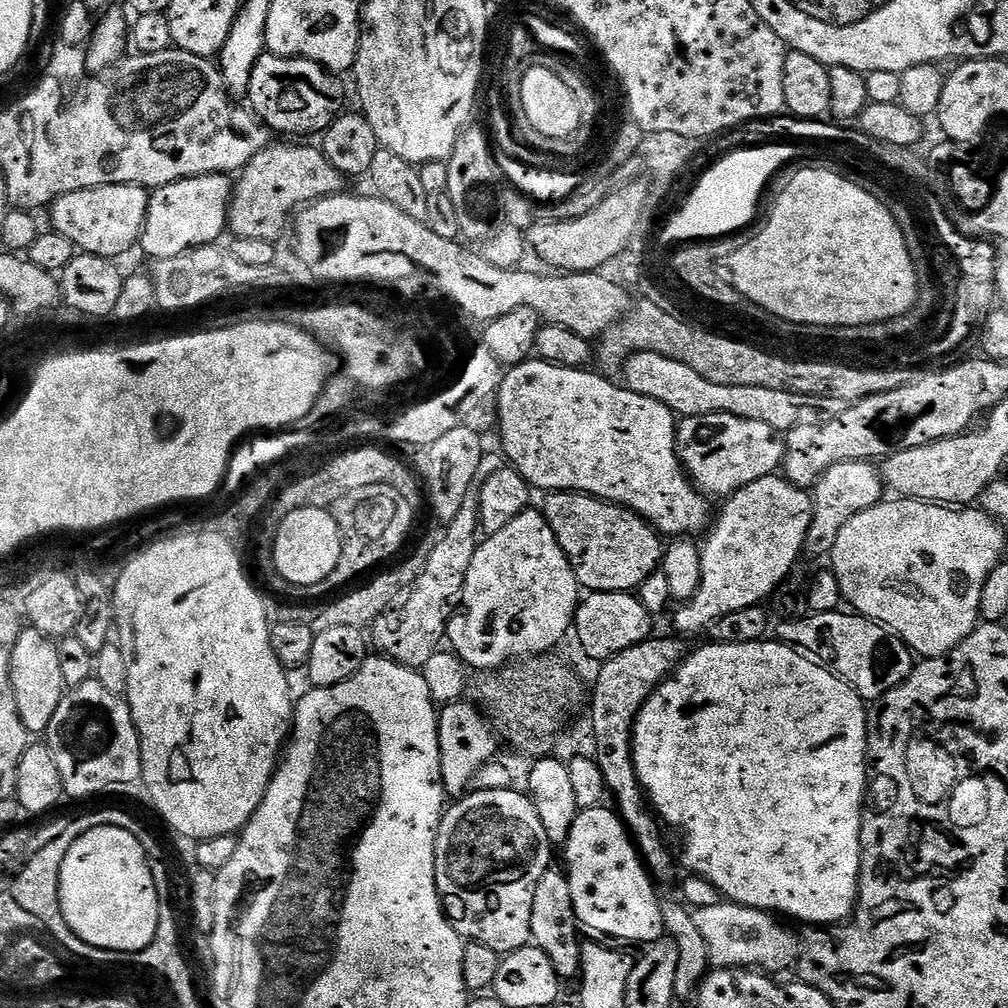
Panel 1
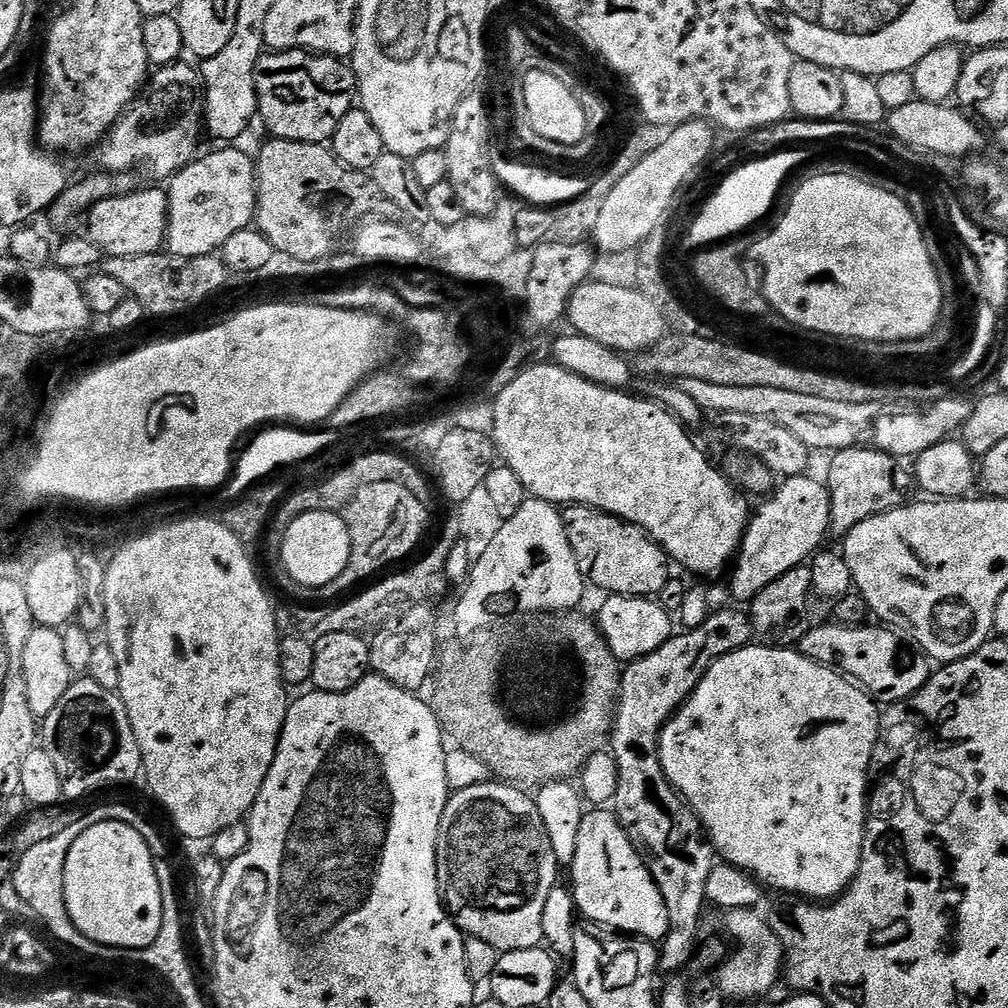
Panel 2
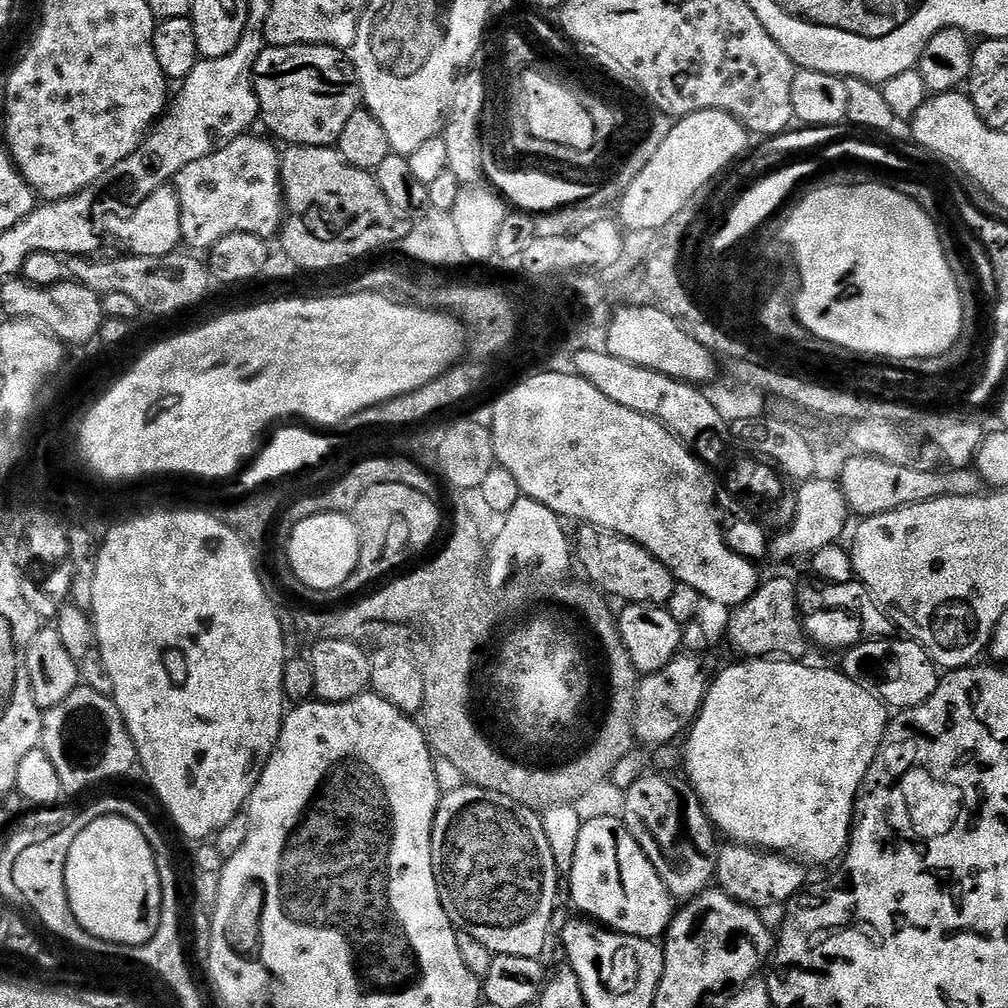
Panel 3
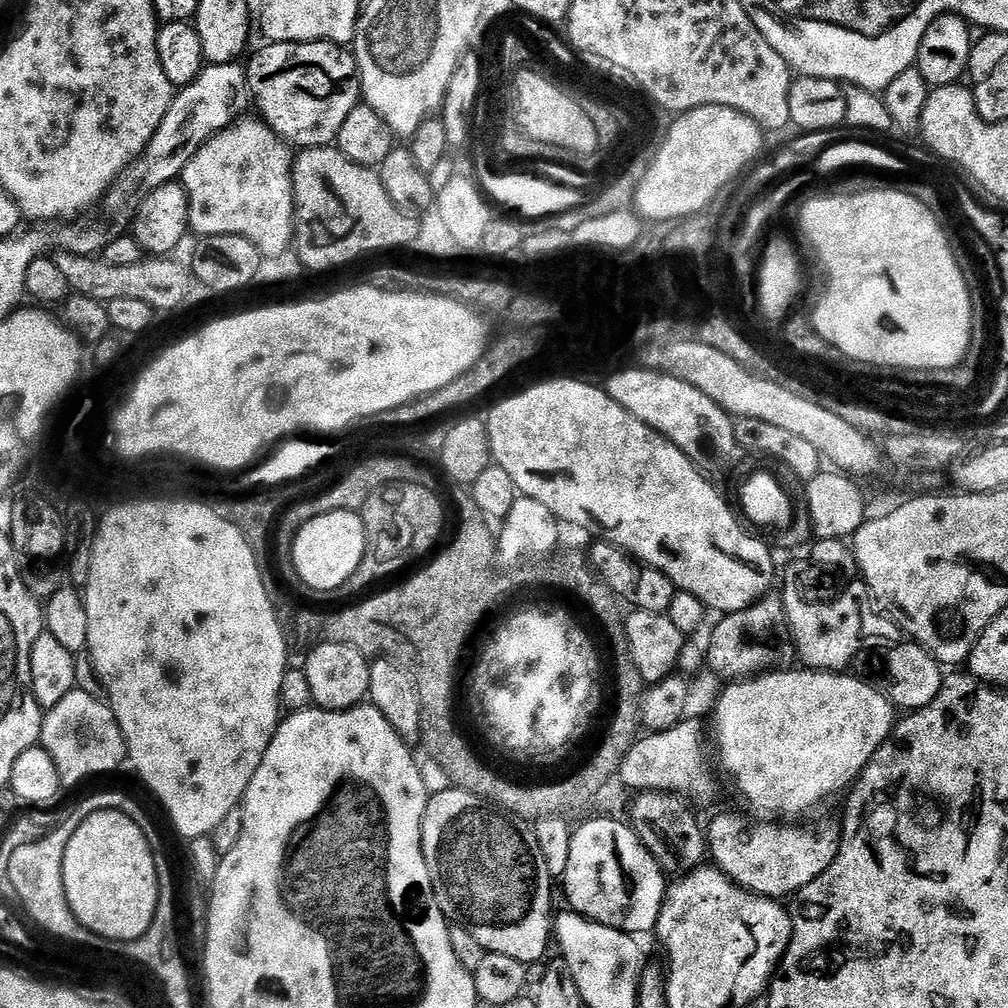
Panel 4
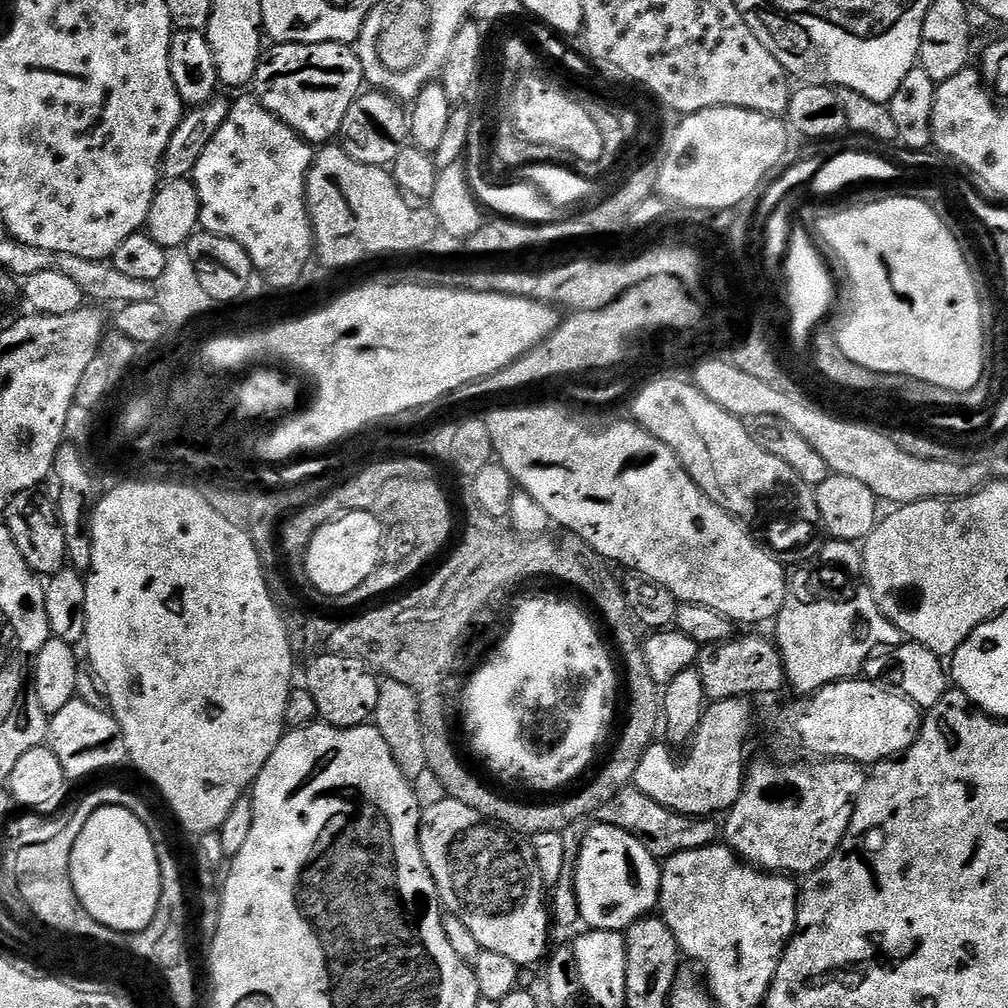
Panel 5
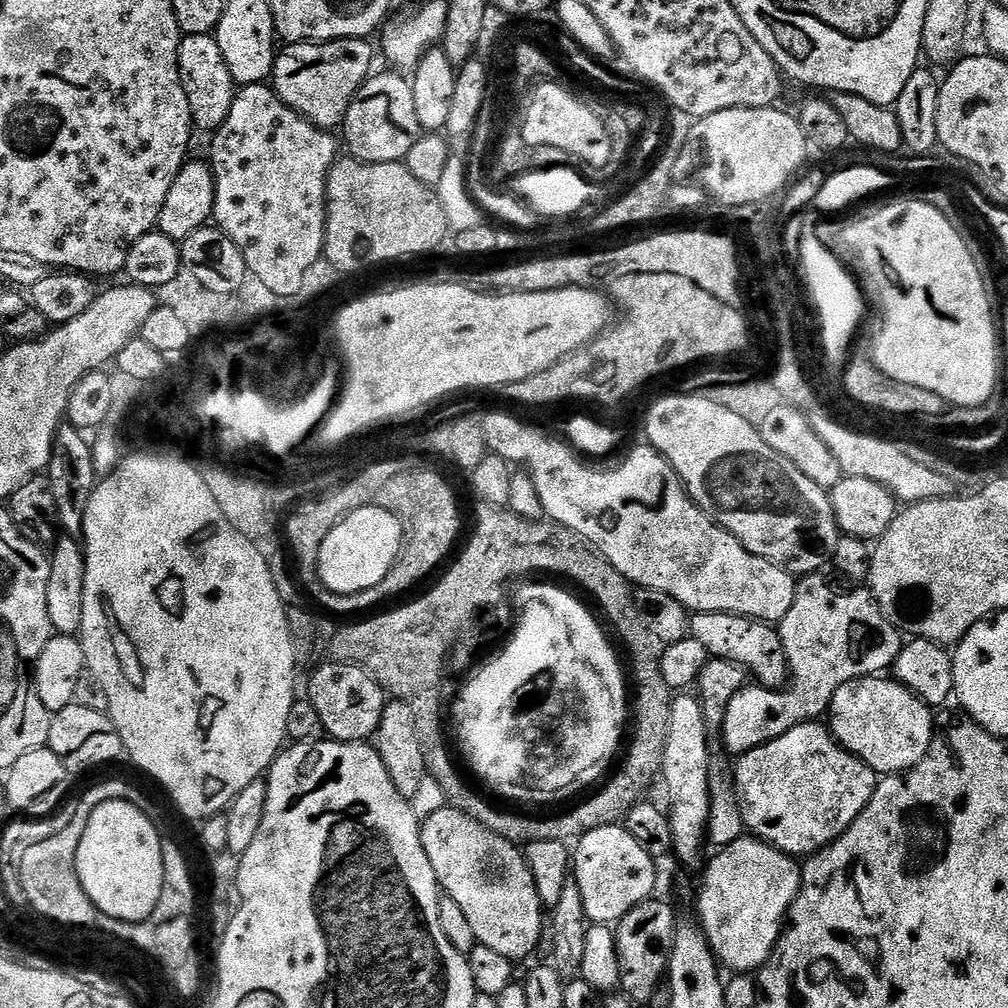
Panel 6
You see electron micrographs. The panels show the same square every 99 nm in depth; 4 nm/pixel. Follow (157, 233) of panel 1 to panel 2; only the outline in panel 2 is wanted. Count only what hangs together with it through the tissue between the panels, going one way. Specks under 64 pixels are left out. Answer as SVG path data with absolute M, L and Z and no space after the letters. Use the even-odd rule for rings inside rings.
M220 146L217 152L205 151L197 155L191 164L167 181L168 238L166 248L171 255L182 258L210 256L223 249L226 238L238 234L238 230L253 227L256 219L256 161L247 156L240 146Z

